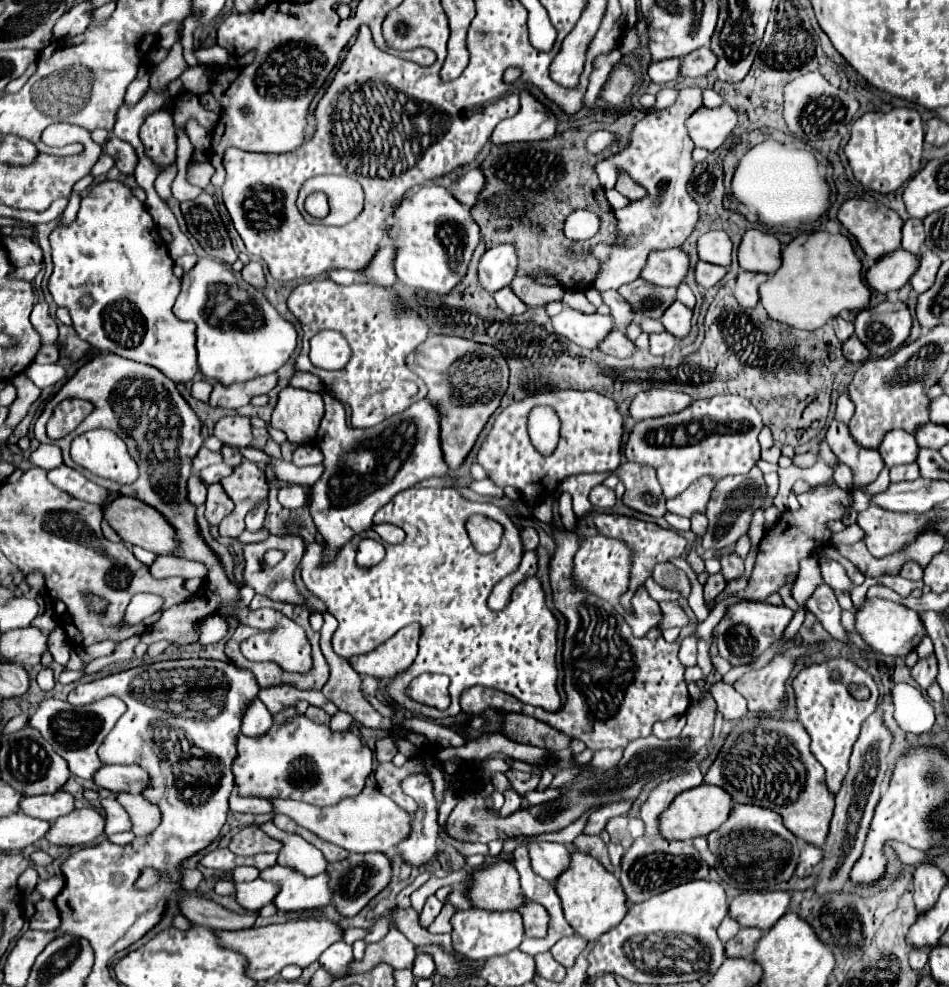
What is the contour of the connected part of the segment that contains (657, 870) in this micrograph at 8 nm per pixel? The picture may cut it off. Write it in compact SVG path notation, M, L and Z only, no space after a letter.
M693 758L689 760L681 770L681 775L672 777L666 782L661 782L649 796L649 800L641 808L641 820L645 822L645 834L631 844L631 848L625 852L619 868L619 880L625 890L625 896L631 904L649 900L651 896L657 896L661 892L667 892L669 888L675 888L679 884L707 878L709 866L701 858L701 854L695 850L691 842L679 842L679 840L667 840L659 836L659 814L671 804L671 800L681 794L683 790L697 787L703 783L704 775L699 769L699 763Z

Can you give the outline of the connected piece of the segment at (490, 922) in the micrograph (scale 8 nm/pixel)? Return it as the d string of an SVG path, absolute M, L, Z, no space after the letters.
M469 908L469 910L459 910L451 918L453 924L453 948L455 952L461 952L463 956L471 960L485 960L489 956L503 956L511 950L515 950L521 940L523 940L523 920L521 914L515 910L507 912L489 912L481 908Z

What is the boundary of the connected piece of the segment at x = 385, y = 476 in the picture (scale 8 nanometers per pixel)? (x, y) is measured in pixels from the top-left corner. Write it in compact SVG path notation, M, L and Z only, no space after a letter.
M321 390L325 416L317 432L317 446L323 452L325 472L311 486L311 516L323 538L323 566L333 562L339 548L359 532L371 528L373 516L397 492L415 486L433 476L447 476L439 444L441 412L431 400L419 400L405 412L399 412L381 424L365 430L347 428L341 410L345 410L329 390Z

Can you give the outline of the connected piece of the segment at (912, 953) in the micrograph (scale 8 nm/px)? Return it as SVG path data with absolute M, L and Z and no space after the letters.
M911 948L909 950L909 964L915 970L923 970L923 966L927 964L927 956L929 956L929 948Z

